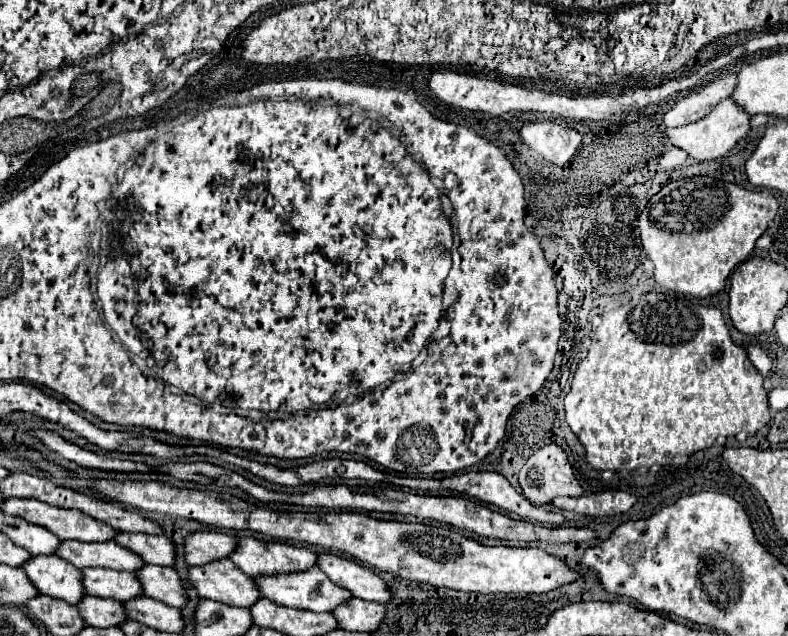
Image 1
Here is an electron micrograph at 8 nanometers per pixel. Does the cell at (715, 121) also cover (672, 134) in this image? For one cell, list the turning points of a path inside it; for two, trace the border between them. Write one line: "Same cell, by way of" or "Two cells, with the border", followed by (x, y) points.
Same cell, by way of (701, 135)

